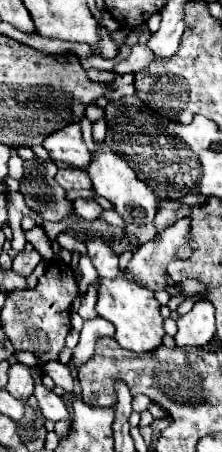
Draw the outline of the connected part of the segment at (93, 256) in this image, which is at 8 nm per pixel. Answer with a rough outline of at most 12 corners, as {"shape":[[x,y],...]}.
{"shape":[[92,238],[86,242],[98,278],[120,274],[112,248]]}

